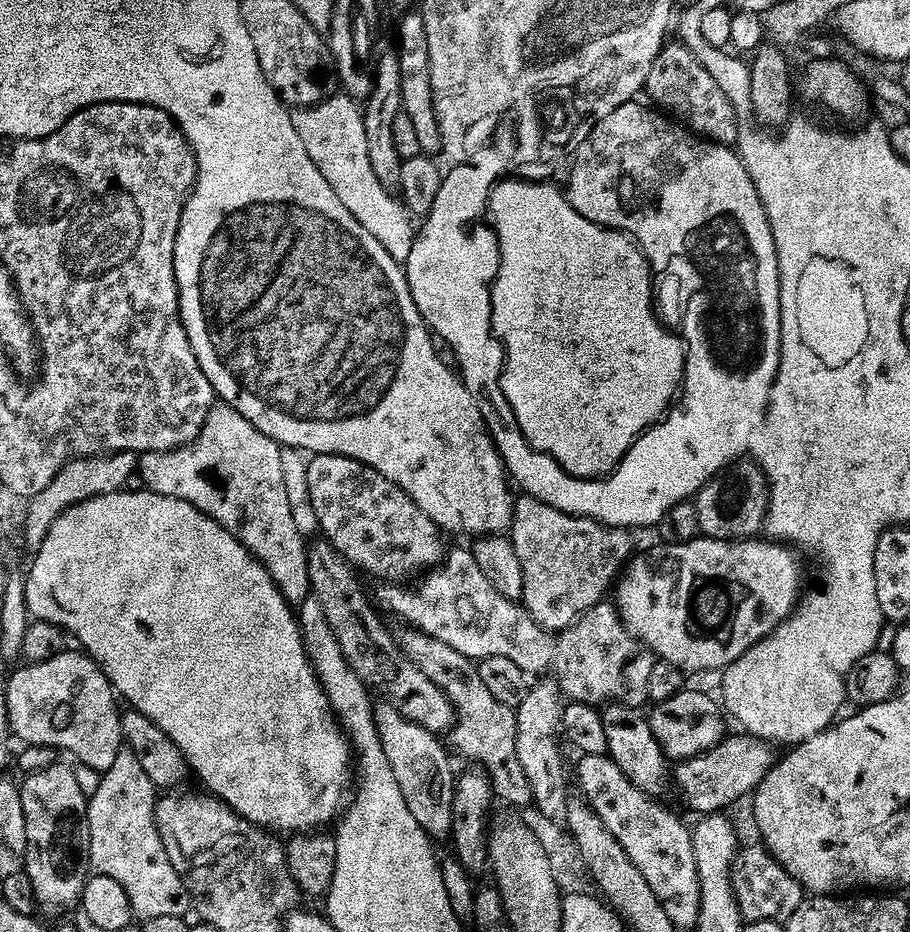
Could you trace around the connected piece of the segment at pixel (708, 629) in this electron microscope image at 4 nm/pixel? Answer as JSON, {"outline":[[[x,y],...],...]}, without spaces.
{"outline":[[[697,538],[688,544],[670,544],[659,546],[653,550],[649,556],[637,555],[624,569],[618,583],[614,588],[614,603],[624,619],[624,627],[628,633],[642,641],[653,654],[659,659],[670,662],[674,666],[683,668],[685,673],[692,672],[716,672],[730,667],[738,658],[742,658],[758,642],[762,642],[780,625],[783,620],[787,620],[796,610],[796,605],[801,599],[800,583],[804,580],[804,572],[800,569],[800,564],[796,561],[797,553],[791,547],[779,542],[767,542],[759,544],[759,539],[738,540],[729,542],[726,540],[709,540],[707,538]]]}

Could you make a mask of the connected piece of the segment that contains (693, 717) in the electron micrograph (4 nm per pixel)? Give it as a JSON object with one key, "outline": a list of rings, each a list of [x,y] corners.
{"outline":[[[685,690],[651,709],[653,712],[648,716],[648,724],[652,727],[654,738],[660,743],[660,748],[669,761],[689,760],[718,747],[726,735],[726,729],[721,705],[717,701],[716,704],[704,692]]]}

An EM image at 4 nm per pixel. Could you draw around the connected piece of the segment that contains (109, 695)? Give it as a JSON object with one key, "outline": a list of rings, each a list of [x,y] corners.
{"outline":[[[65,650],[58,658],[50,658],[50,662],[28,664],[15,669],[12,681],[6,685],[8,694],[8,725],[11,735],[21,740],[21,745],[34,747],[57,748],[61,753],[69,752],[73,761],[90,766],[101,774],[110,770],[118,758],[124,744],[122,730],[122,708],[116,705],[118,693],[112,683],[106,678],[103,670],[96,665],[95,660],[83,651]]]}

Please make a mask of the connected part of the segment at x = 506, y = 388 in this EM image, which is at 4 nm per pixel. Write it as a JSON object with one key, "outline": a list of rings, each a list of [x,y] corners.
{"outline":[[[514,186],[497,198],[498,216],[504,225],[496,229],[496,237],[500,240],[500,273],[492,285],[492,330],[504,345],[504,373],[500,385],[506,402],[518,418],[522,434],[532,443],[532,447],[556,459],[570,478],[598,482],[604,470],[612,468],[620,460],[626,460],[642,436],[646,438],[654,430],[662,428],[686,400],[686,396],[672,392],[680,376],[682,360],[686,358],[688,336],[682,322],[682,304],[686,296],[680,296],[678,292],[678,296],[672,300],[668,298],[668,292],[662,294],[660,288],[668,288],[670,278],[652,278],[652,262],[644,252],[634,252],[618,236],[600,232],[596,226],[588,226],[588,220],[580,218],[578,212],[554,202],[552,196],[542,195],[527,187]]]}

